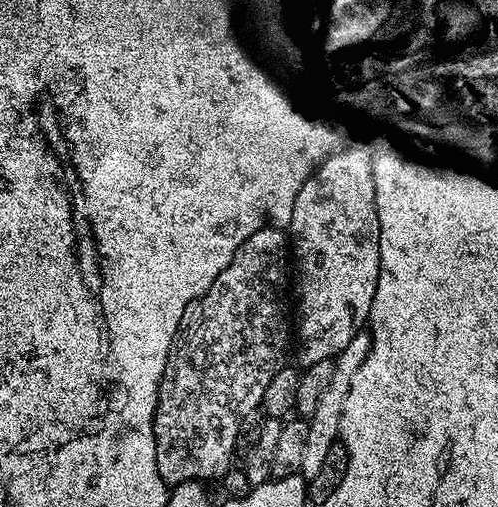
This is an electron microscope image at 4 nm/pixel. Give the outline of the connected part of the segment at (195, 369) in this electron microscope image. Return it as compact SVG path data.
M279 228L258 230L249 236L249 240L239 245L221 276L209 284L197 301L188 304L187 311L183 313L159 385L153 420L157 472L168 487L180 486L182 482L206 483L207 478L219 478L230 468L231 458L236 457L235 441L250 419L247 417L262 407L269 380L284 369L283 357L287 354L288 242L288 235Z

